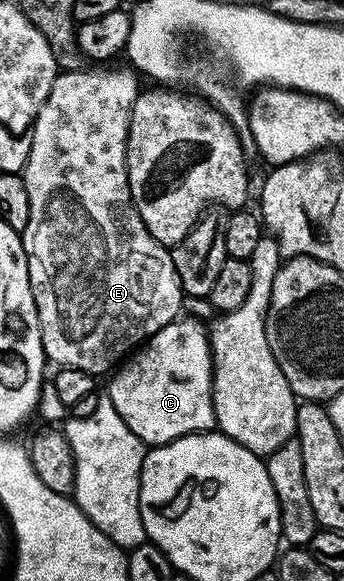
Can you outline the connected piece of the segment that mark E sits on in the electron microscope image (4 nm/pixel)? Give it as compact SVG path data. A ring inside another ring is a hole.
M101 65L98 66L101 67L98 71L82 69L61 71L58 74L57 80L51 85L51 93L45 98L43 105L32 120L32 123L34 122L33 135L31 134L31 138L28 140L30 156L27 157L23 170L23 178L27 185L27 201L31 201L31 217L27 221L24 231L20 232L20 236L27 257L31 293L35 297L35 309L39 313L45 358L50 364L57 363L58 368L83 369L94 377L101 377L101 374L104 376L106 373L112 372L130 352L140 347L155 333L159 333L159 329L163 329L168 323L178 318L182 314L181 299L183 300L179 273L175 273L170 248L164 247L159 241L155 241L155 237L151 237L147 225L143 225L143 217L139 217L128 185L128 129L132 106L135 105L139 94L139 86L137 87L139 75L137 71L128 66L125 66L126 68L113 66L117 65Z

